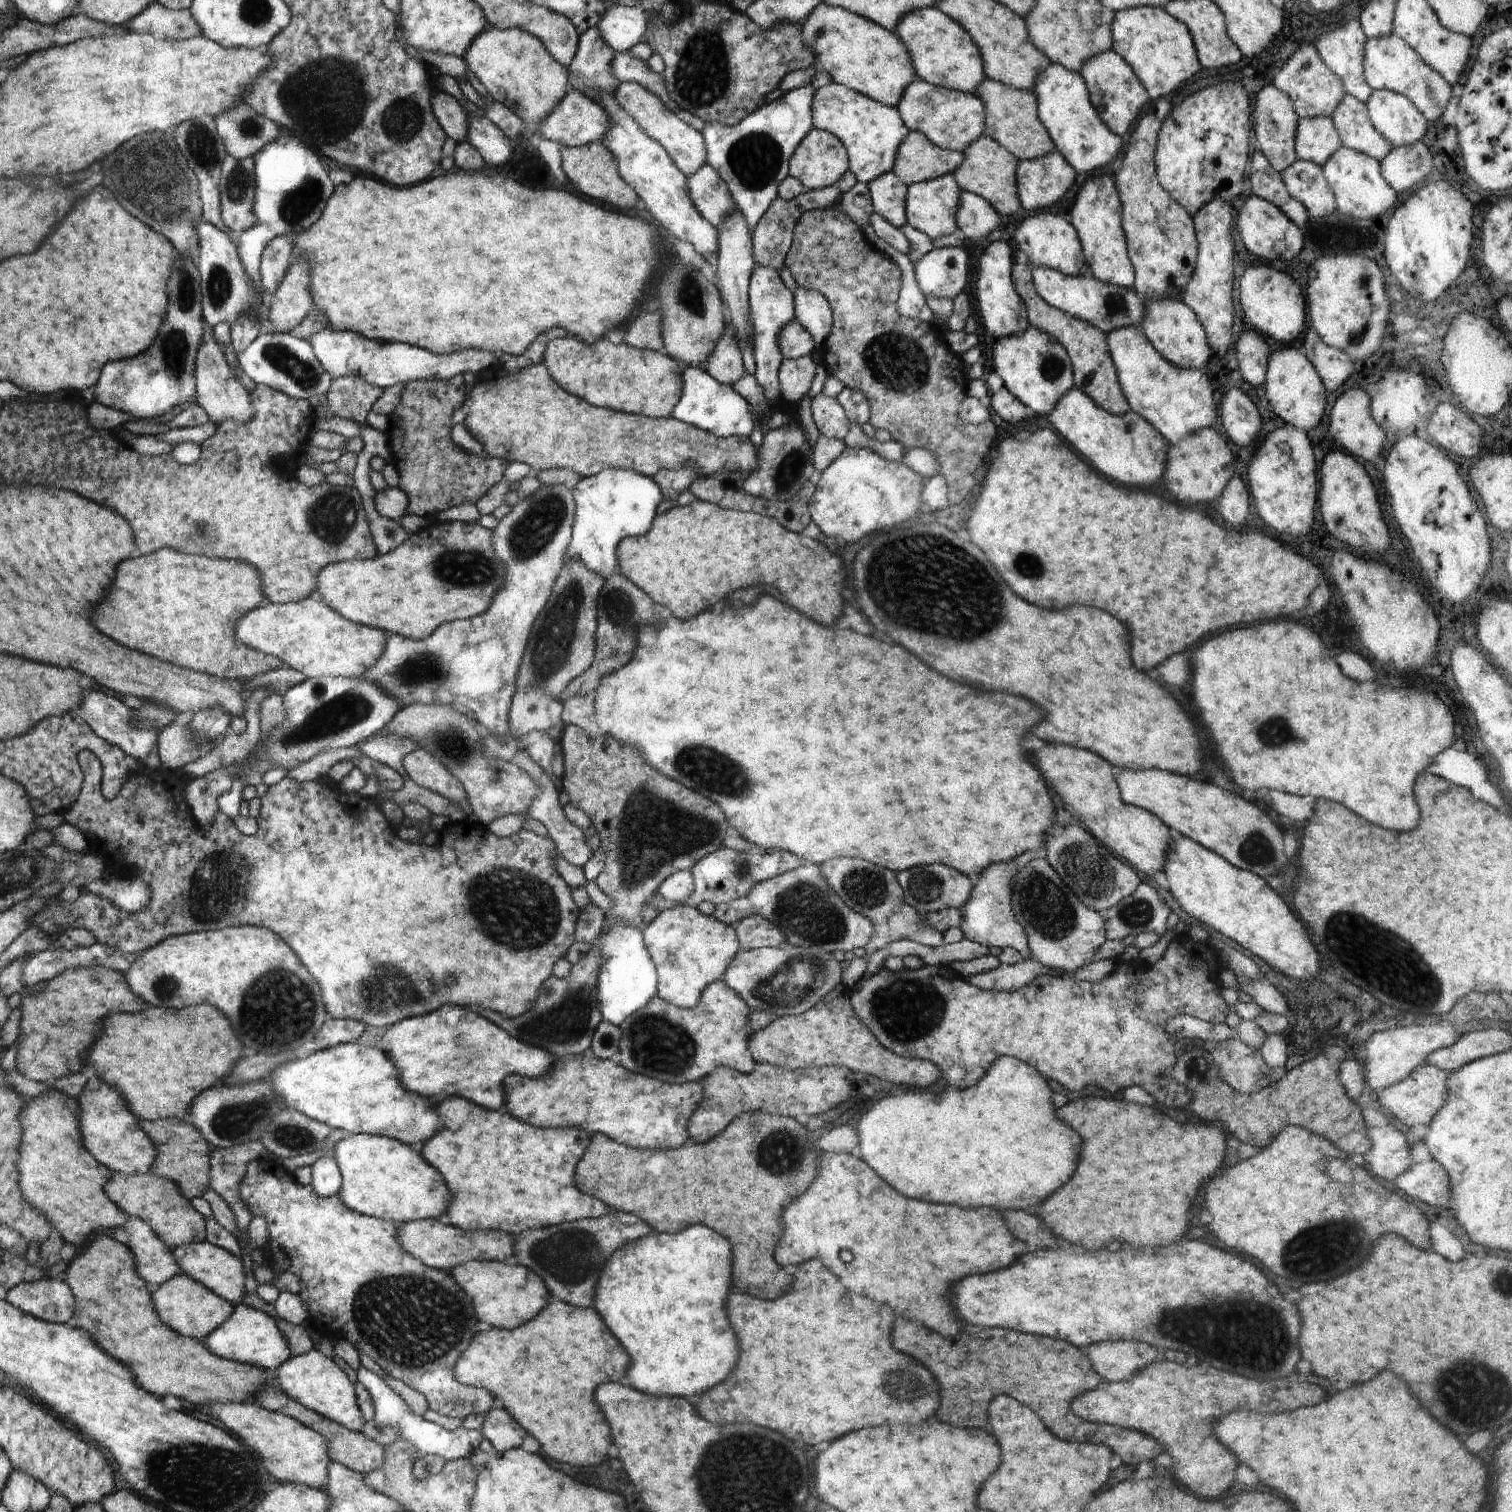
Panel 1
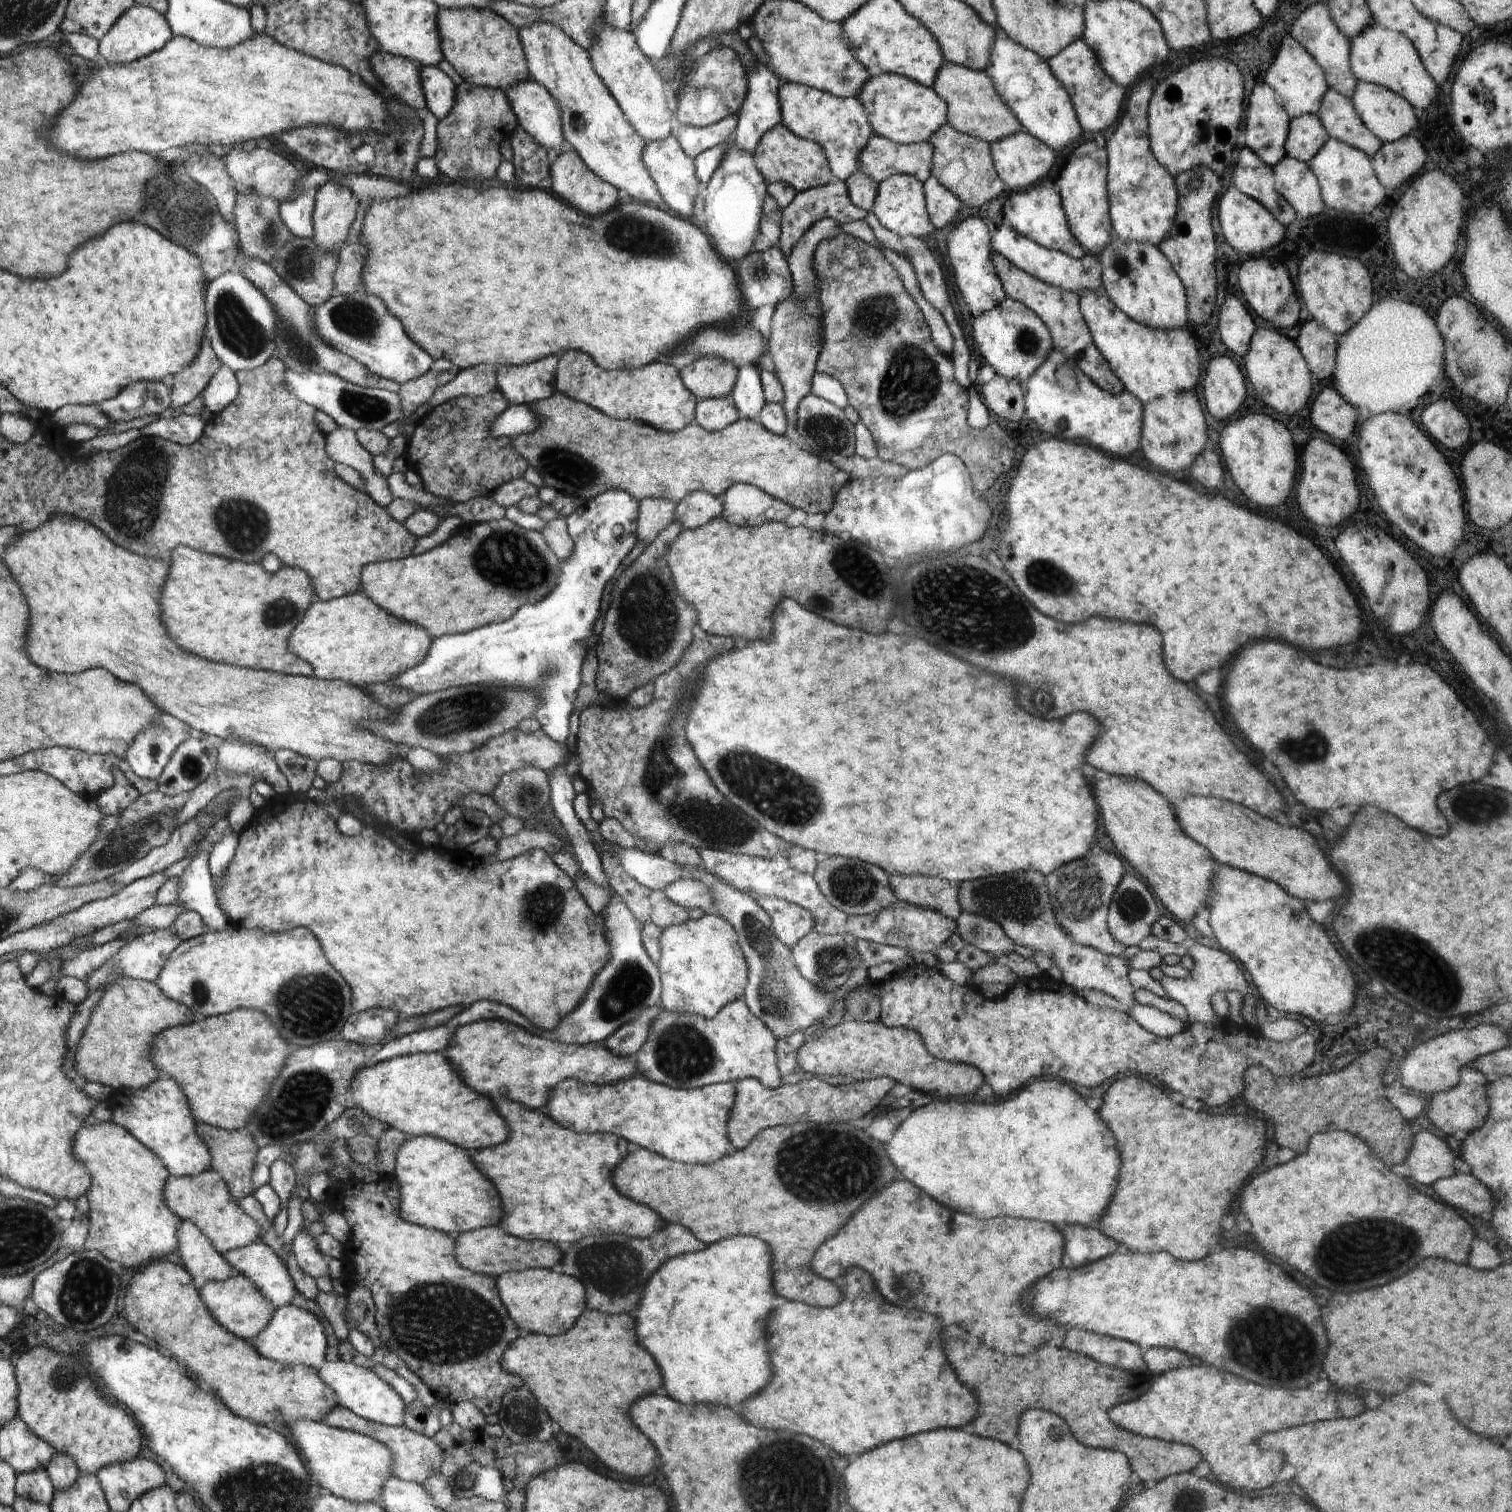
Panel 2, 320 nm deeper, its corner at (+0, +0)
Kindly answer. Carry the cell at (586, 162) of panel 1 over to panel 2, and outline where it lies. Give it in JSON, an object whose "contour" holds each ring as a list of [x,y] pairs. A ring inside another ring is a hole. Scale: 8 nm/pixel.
{"contour":[[[569,147],[551,158],[547,183],[554,190],[554,194],[558,194],[570,206],[574,204],[574,208],[590,216],[600,216],[619,205],[617,188],[598,178],[597,173],[594,173],[581,159],[581,156]]]}

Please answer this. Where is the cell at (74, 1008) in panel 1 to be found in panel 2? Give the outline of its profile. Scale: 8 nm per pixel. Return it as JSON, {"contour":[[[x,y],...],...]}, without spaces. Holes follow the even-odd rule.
{"contour":[[[120,977],[107,988],[100,1002],[95,1006],[90,1022],[81,1035],[78,1053],[76,1054],[76,1068],[80,1074],[86,1076],[87,1082],[100,1082],[100,1084],[112,1086],[114,1089],[150,1087],[158,1078],[163,1076],[151,1058],[151,1049],[157,1037],[170,1027],[194,1022],[194,1016],[195,1012],[191,1012],[190,1007],[166,996],[156,982]]]}

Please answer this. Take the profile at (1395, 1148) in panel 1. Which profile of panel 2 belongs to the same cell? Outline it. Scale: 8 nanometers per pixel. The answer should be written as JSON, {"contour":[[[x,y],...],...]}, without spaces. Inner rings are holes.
{"contour":[[[1416,1128],[1413,1145],[1404,1163],[1412,1170],[1412,1178],[1432,1185],[1437,1180],[1457,1174],[1454,1152],[1442,1139],[1428,1130]]]}

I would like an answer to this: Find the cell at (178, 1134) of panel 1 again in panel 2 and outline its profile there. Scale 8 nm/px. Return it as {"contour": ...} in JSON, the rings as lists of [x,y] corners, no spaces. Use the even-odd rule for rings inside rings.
{"contour":[[[198,1123],[197,1132],[211,1150],[211,1170],[218,1171],[223,1176],[234,1200],[240,1201],[252,1195],[254,1190],[257,1190],[252,1178],[259,1151],[255,1138],[250,1133],[243,1133],[241,1130],[226,1130],[206,1123]]]}

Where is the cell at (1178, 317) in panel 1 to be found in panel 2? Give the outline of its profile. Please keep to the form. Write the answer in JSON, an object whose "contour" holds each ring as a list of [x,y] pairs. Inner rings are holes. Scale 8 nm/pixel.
{"contour":[[[1115,235],[1096,254],[1096,258],[1102,267],[1103,292],[1126,316],[1150,328],[1191,327],[1185,286],[1157,246],[1124,240]]]}

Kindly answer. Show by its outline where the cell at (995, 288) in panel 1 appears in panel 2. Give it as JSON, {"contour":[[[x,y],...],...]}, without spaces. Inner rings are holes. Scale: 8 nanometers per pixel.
{"contour":[[[974,216],[960,222],[954,227],[953,232],[948,234],[947,247],[954,278],[964,302],[975,318],[998,306],[1007,297],[991,259],[991,254],[994,252],[991,242],[986,220]]]}

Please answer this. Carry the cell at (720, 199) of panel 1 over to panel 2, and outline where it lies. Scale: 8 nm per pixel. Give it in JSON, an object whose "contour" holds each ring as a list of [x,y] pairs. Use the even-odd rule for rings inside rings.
{"contour":[[[670,135],[664,140],[646,141],[641,157],[645,167],[649,169],[650,176],[656,181],[662,201],[665,201],[666,206],[672,208],[680,216],[685,216],[685,218],[692,216],[694,197],[704,187],[700,187],[697,179],[696,161],[686,156],[678,140],[673,135]]]}

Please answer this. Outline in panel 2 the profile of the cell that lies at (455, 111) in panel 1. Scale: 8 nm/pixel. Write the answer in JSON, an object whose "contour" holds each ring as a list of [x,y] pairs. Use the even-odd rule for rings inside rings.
{"contour":[[[380,50],[371,56],[369,65],[381,84],[406,106],[414,111],[426,108],[419,64]]]}

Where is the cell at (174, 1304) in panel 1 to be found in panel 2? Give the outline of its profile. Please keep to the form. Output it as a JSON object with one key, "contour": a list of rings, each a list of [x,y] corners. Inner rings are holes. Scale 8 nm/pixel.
{"contour":[[[243,1274],[225,1281],[206,1281],[200,1284],[199,1293],[218,1322],[231,1333],[252,1342],[269,1326],[276,1306],[259,1291],[259,1288]]]}

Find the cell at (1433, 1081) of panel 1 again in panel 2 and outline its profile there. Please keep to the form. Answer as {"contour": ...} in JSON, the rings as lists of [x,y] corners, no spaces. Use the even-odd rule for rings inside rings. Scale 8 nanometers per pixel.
{"contour":[[[1472,1066],[1461,1068],[1461,1075],[1458,1084],[1449,1091],[1434,1093],[1428,1110],[1424,1116],[1428,1117],[1440,1130],[1446,1134],[1456,1134],[1456,1132],[1468,1132],[1469,1134],[1479,1129],[1489,1114],[1489,1096],[1486,1095],[1486,1085],[1491,1081],[1491,1077],[1482,1074]]]}

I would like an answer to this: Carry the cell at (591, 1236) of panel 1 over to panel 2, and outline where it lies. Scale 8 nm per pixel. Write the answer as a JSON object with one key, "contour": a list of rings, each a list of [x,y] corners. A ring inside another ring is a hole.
{"contour":[[[678,1223],[665,1224],[660,1231],[645,1239],[618,1233],[587,1236],[564,1246],[563,1258],[557,1270],[583,1282],[587,1308],[617,1315],[638,1308],[642,1292],[663,1263],[678,1255],[701,1251],[707,1246],[690,1229]]]}

